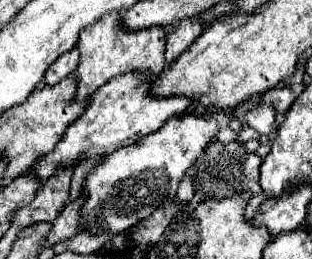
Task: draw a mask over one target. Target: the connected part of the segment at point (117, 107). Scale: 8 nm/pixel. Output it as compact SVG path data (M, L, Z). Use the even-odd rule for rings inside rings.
M126 72L122 76L116 76L102 88L98 88L98 92L94 92L94 96L90 98L90 104L86 106L84 114L78 116L66 128L66 132L64 132L62 140L56 144L56 148L52 152L44 154L42 158L38 158L38 162L34 162L32 168L28 168L28 172L34 174L36 178L46 180L58 168L72 166L74 162L78 164L78 160L84 162L84 160L92 160L98 156L106 156L118 148L130 146L130 144L138 142L142 136L160 128L170 116L184 114L190 108L190 100L182 98L182 96L152 98L150 86L152 84L142 74L138 76L138 72Z

